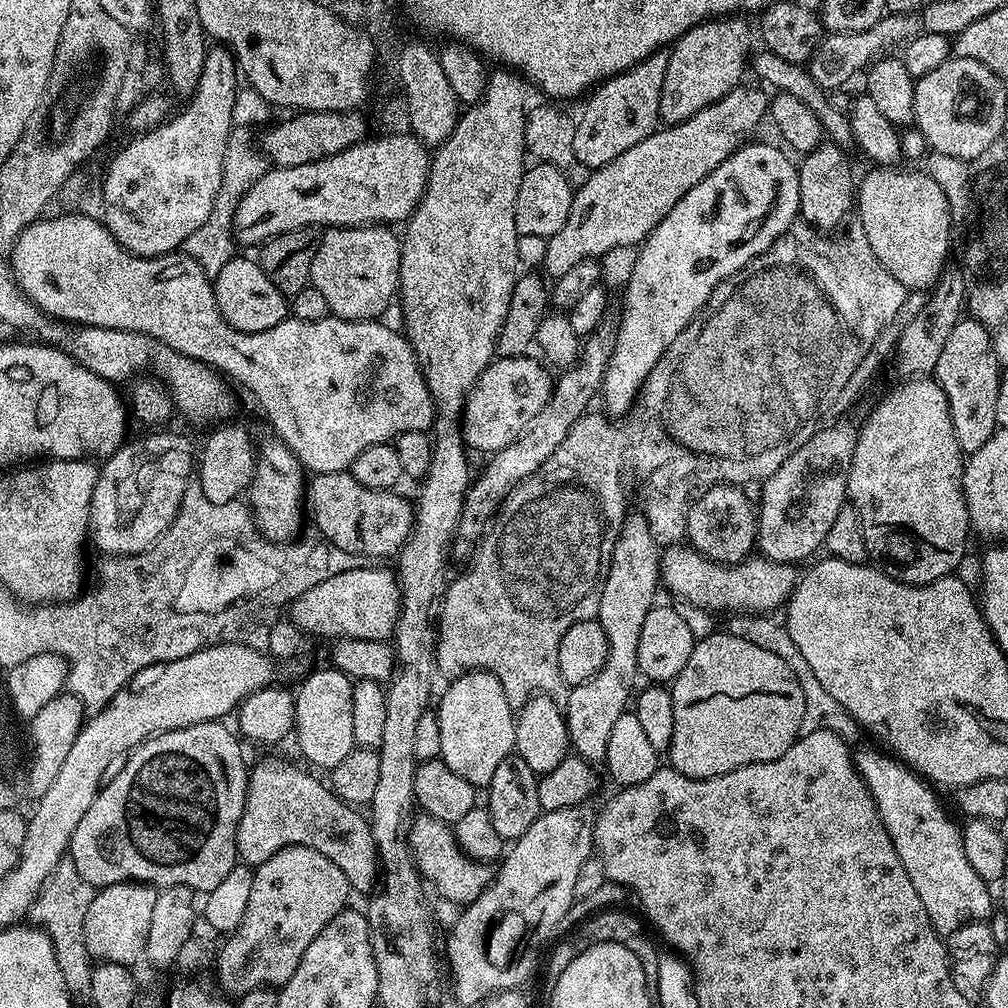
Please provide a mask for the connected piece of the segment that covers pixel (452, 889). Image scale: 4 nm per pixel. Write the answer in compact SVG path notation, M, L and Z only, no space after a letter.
M423 814L417 815L409 823L407 837L408 849L412 852L412 861L416 863L416 871L431 887L433 884L446 899L453 900L457 906L476 900L488 887L494 875L493 869L487 863L471 860L458 846L455 831L438 818Z

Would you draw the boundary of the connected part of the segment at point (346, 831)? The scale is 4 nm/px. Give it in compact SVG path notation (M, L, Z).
M264 760L261 764L252 764L248 774L248 793L244 803L244 813L238 822L236 831L236 854L245 865L255 866L266 862L283 848L290 846L306 846L310 850L318 850L318 854L326 854L342 874L346 874L349 889L353 893L373 891L378 880L378 857L376 843L372 837L371 823L363 811L340 800L332 792L327 783L324 784L311 771L303 772L300 768L288 768L284 760Z

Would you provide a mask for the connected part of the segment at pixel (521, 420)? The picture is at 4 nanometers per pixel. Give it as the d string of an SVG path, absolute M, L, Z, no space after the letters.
M525 354L493 359L468 392L462 413L462 431L469 449L477 448L480 452L491 454L510 446L510 442L522 434L526 422L530 422L530 418L546 406L554 380L551 375L548 377L549 369L539 359L531 360L530 357Z

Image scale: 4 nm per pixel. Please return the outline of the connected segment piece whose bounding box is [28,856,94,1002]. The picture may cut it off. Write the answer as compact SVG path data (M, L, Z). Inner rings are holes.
M70 856L60 859L58 866L46 876L46 881L39 888L39 893L32 904L29 919L35 927L41 927L51 938L59 969L67 990L75 1001L91 1001L92 959L84 942L85 912L89 909L94 895L91 884L77 874L77 868Z

